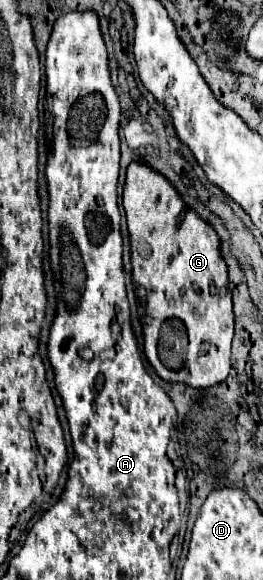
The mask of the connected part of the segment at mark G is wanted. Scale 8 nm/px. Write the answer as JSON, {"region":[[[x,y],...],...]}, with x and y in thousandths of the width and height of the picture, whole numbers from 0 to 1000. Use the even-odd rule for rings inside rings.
{"region":[[[510,278],[494,281],[487,288],[487,298],[479,298],[479,319],[471,319],[471,360],[479,360],[479,378],[487,378],[487,398],[494,398],[494,416],[502,416],[502,481],[510,488],[525,488],[532,495],[563,498],[563,512],[555,512],[555,526],[563,526],[563,547],[555,547],[555,560],[548,560],[548,605],[555,605],[555,616],[570,622],[570,629],[593,636],[593,643],[631,653],[631,657],[684,657],[684,660],[707,660],[722,667],[806,667],[837,657],[852,657],[875,643],[875,591],[882,591],[882,581],[890,581],[890,536],[882,536],[882,505],[867,502],[867,457],[844,443],[844,433],[837,433],[837,409],[829,402],[814,398],[814,391],[776,381],[745,364],[715,360],[692,336],[677,333],[677,326],[616,302],[601,298],[593,291],[578,291],[563,281],[540,281],[540,278]],[[798,484],[821,488],[821,502],[798,505]]]}

